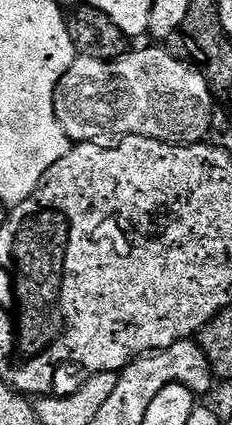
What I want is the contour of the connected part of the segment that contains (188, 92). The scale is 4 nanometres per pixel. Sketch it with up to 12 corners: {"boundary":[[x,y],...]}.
{"boundary":[[151,45],[76,58],[55,90],[72,144],[208,138],[205,77]]}

